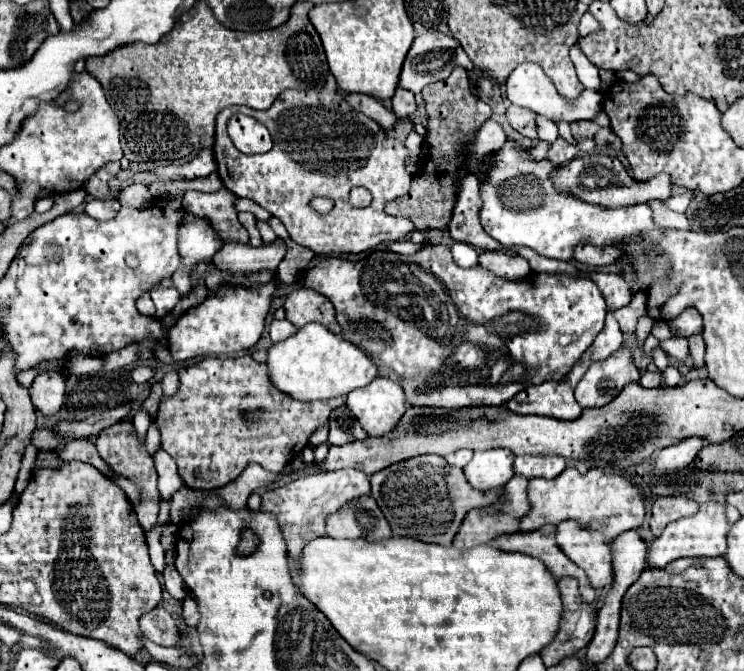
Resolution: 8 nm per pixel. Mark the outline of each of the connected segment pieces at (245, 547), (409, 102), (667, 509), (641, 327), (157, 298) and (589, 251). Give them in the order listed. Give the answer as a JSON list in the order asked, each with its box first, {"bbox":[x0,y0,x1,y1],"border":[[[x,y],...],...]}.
[{"bbox":[238,532,256,554],"border":[[[244,532],[242,534],[242,542],[238,546],[240,554],[250,554],[254,548],[256,548],[256,536],[252,532]]]},{"bbox":[392,88,416,116],"border":[[[396,88],[394,96],[392,96],[392,110],[396,116],[412,116],[416,110],[416,102],[414,102],[414,94],[406,88]]]},{"bbox":[650,496,698,536],"border":[[[662,496],[654,502],[652,508],[652,520],[650,520],[650,528],[654,532],[654,536],[660,536],[664,526],[672,520],[684,518],[684,516],[692,516],[696,514],[698,504],[692,502],[692,498],[684,498],[684,496]]]},{"bbox":[634,316,656,346],"border":[[[642,316],[642,318],[638,320],[638,324],[636,324],[636,334],[634,334],[638,346],[644,344],[644,340],[648,338],[648,334],[650,334],[650,330],[652,330],[654,324],[656,324],[656,322],[652,322],[652,318],[646,318],[646,316]]]},{"bbox":[150,288,180,318],"border":[[[154,288],[150,290],[152,302],[156,306],[156,318],[164,318],[178,302],[180,302],[180,294],[176,288]]]},{"bbox":[574,244,624,267],"border":[[[579,244],[574,250],[574,259],[591,267],[611,265],[624,257],[616,246],[598,248],[591,244]]]}]

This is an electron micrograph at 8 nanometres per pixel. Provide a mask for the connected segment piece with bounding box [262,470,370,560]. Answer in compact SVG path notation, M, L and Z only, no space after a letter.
M332 470L332 472L318 472L318 474L300 474L294 480L284 482L282 486L270 488L262 494L262 510L268 510L278 516L280 528L284 532L284 540L288 544L288 554L296 560L302 554L302 548L318 538L324 536L324 518L338 510L344 502L370 494L370 478L362 470Z

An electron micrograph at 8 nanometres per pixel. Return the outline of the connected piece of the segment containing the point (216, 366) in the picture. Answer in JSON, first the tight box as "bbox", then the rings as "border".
{"bbox":[156,354,344,490],"border":[[[250,354],[238,358],[202,358],[196,364],[186,364],[178,370],[180,388],[172,398],[162,398],[156,426],[162,434],[162,448],[176,460],[184,484],[192,490],[218,490],[238,478],[250,462],[258,462],[266,470],[280,470],[284,462],[300,456],[308,446],[310,436],[324,424],[334,408],[344,406],[344,398],[296,402],[286,394],[280,394],[268,382],[268,370],[264,364],[252,360]]]}

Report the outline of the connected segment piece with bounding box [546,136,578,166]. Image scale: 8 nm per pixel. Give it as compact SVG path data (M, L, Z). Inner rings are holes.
M558 136L558 140L552 144L552 148L550 148L550 152L546 156L548 156L550 162L556 162L560 166L560 164L570 162L576 154L578 154L578 146L572 146L562 136Z

